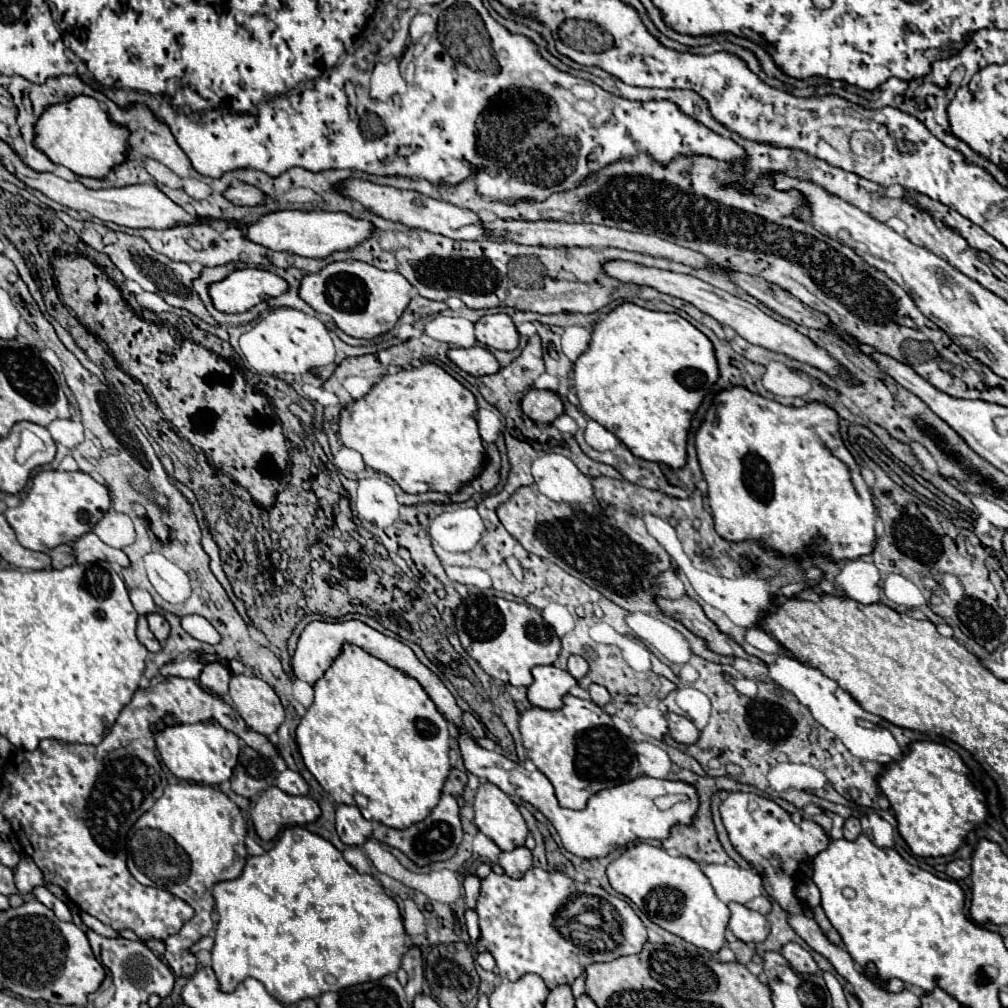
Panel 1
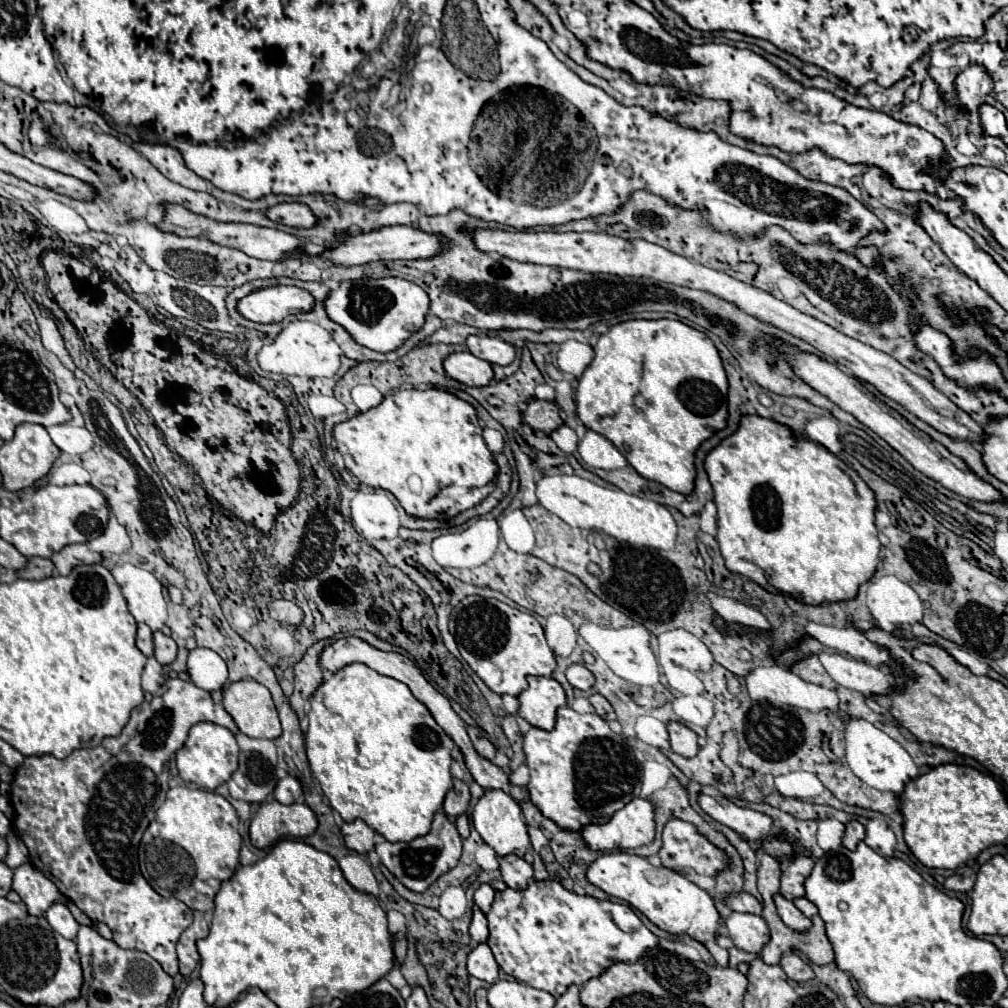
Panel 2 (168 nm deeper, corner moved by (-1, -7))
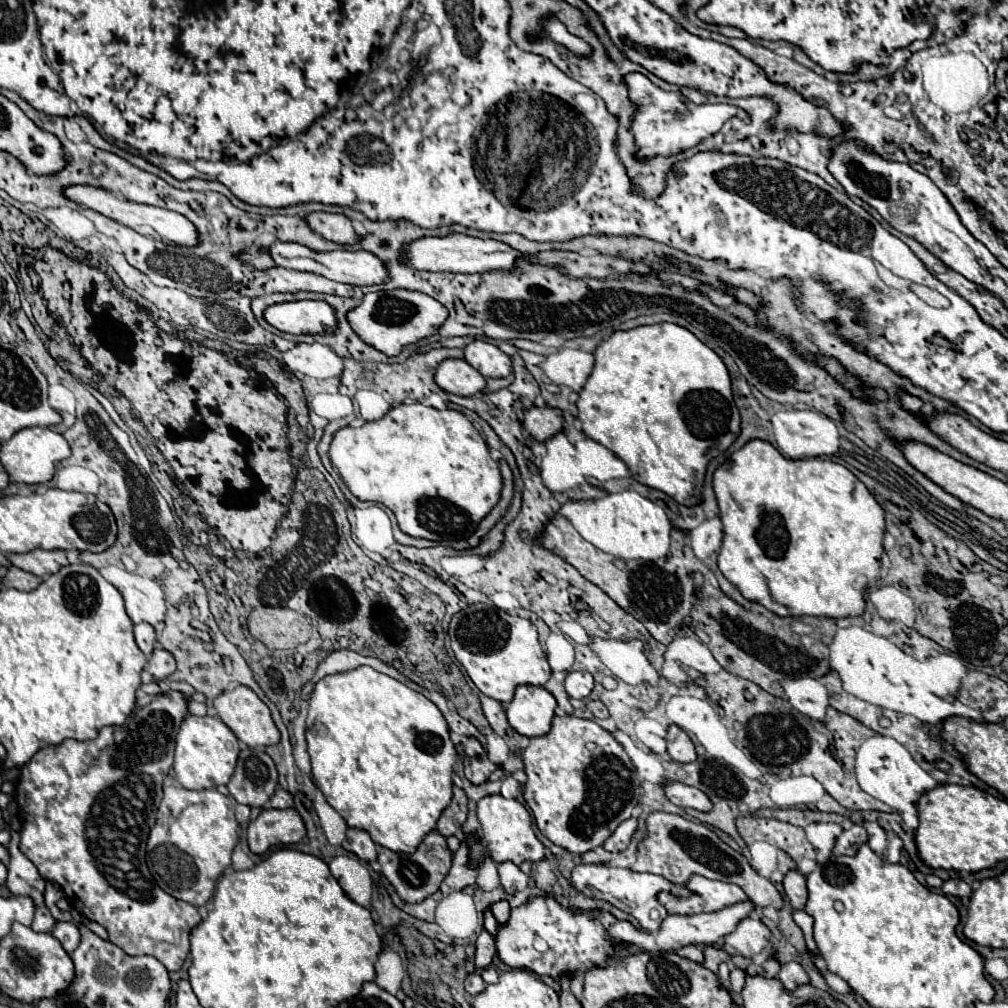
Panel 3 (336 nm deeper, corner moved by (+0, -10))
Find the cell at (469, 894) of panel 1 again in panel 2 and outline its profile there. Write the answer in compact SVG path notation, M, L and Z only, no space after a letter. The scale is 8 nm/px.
M476 904L472 906L470 936L472 936L476 942L486 942L486 938L488 938L488 922L486 922L486 916L482 914L482 910L480 910Z

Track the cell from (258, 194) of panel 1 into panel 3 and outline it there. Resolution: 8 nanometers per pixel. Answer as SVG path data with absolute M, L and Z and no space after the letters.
M311 213L305 217L313 231L323 235L329 241L339 245L353 245L359 243L363 237L355 233L353 223L345 215L331 215L331 213Z

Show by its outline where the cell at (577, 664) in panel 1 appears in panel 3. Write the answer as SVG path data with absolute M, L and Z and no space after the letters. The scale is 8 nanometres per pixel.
M571 671L571 673L567 673L565 689L567 689L569 697L585 699L585 697L589 697L589 693L593 689L593 677L587 671Z

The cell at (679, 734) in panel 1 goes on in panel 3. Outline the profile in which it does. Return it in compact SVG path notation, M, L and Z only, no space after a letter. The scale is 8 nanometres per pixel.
M671 725L667 729L667 753L677 763L691 763L693 759L697 759L695 745L687 737L687 733L681 731L677 725Z

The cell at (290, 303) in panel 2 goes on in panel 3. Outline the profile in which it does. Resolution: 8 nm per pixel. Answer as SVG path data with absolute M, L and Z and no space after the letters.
M295 301L271 305L265 309L265 319L279 331L293 335L321 335L337 329L337 317L325 301Z

